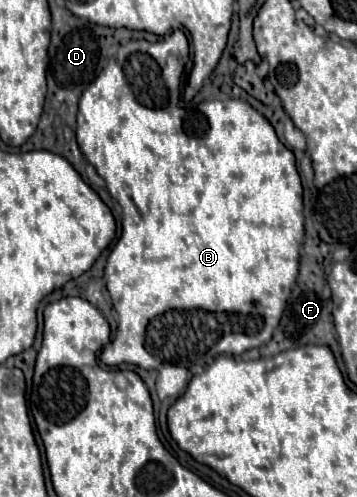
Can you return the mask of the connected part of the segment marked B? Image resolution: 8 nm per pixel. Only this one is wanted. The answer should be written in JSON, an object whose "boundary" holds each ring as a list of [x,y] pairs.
{"boundary":[[[175,29],[163,41],[129,41],[119,49],[117,57],[109,61],[109,65],[101,71],[101,75],[83,91],[79,99],[77,113],[77,143],[87,161],[97,169],[97,173],[107,181],[109,193],[119,201],[123,209],[123,233],[117,245],[111,249],[107,265],[105,265],[105,283],[109,295],[113,299],[113,307],[117,311],[117,335],[115,339],[101,351],[101,361],[109,367],[117,367],[121,363],[139,365],[143,369],[159,369],[165,363],[187,367],[191,373],[201,373],[213,359],[221,353],[241,355],[247,349],[265,345],[271,337],[299,271],[299,250],[303,243],[303,187],[299,173],[295,169],[295,155],[289,151],[277,137],[273,125],[255,111],[249,103],[241,99],[225,99],[225,101],[209,101],[203,105],[201,115],[189,117],[187,109],[181,109],[181,75],[185,63],[189,59],[189,43],[181,29]]]}

